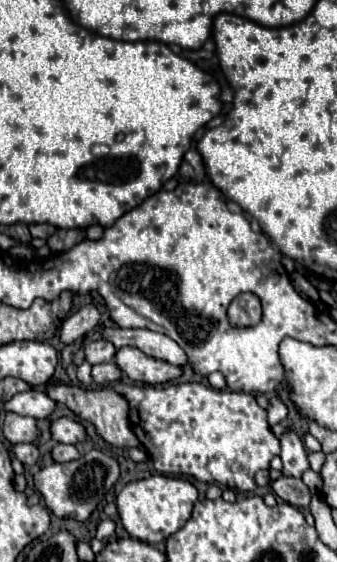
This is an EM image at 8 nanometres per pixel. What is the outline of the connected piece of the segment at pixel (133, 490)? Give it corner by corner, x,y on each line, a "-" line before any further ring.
156,474
126,484
118,494
116,504
118,504
120,520
132,538
138,538
148,544
160,544
186,524
186,520
192,516
192,508
196,500
198,500
198,490
192,482

